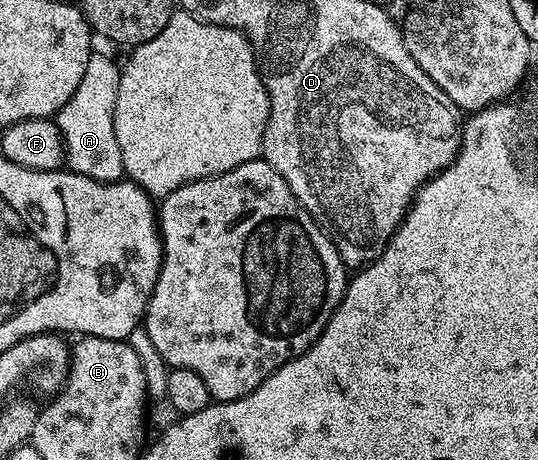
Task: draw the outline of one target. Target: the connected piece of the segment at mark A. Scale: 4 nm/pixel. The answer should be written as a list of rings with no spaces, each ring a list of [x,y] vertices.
[[[93,52],[86,60],[86,72],[82,72],[82,81],[74,88],[74,96],[54,115],[56,127],[62,132],[64,156],[67,169],[99,182],[119,182],[125,177],[122,164],[122,148],[118,148],[118,136],[114,136],[114,104],[118,104],[118,84],[121,67],[115,66],[106,55]]]

